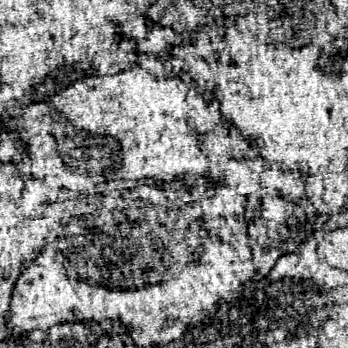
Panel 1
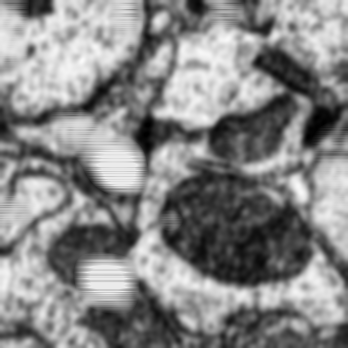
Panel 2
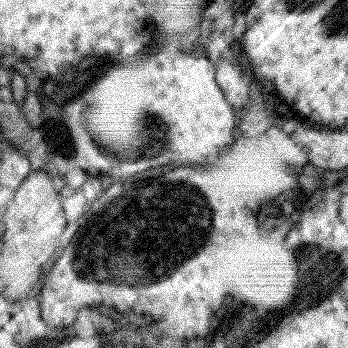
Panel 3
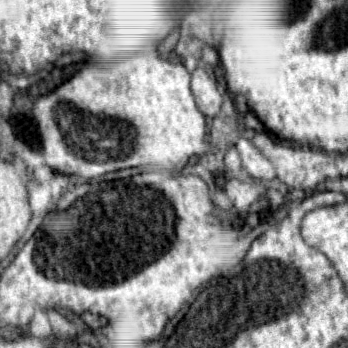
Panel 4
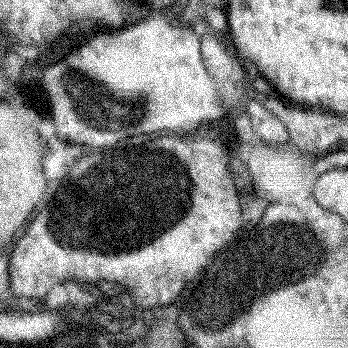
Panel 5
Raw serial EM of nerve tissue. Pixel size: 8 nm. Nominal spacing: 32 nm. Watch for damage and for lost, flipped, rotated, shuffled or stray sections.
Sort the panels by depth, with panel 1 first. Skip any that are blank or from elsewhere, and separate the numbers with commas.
1, 2, 5, 4, 3

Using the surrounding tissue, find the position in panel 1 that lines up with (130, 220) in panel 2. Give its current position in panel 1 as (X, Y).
(255, 266)

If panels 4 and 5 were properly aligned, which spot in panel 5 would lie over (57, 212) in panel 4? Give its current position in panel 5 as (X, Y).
(70, 181)

